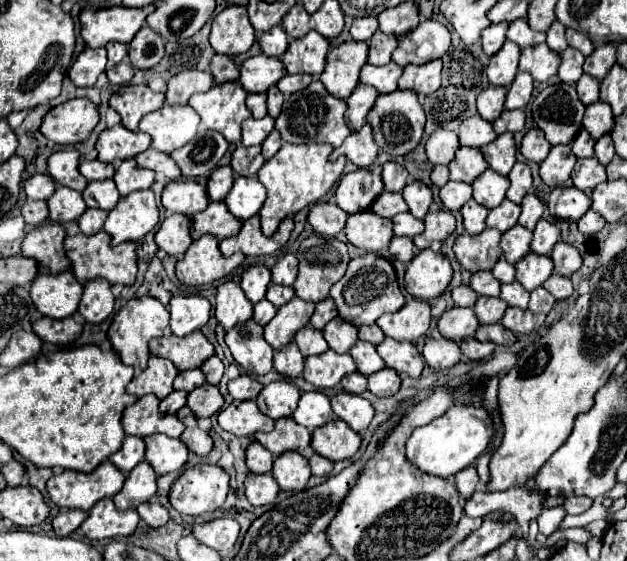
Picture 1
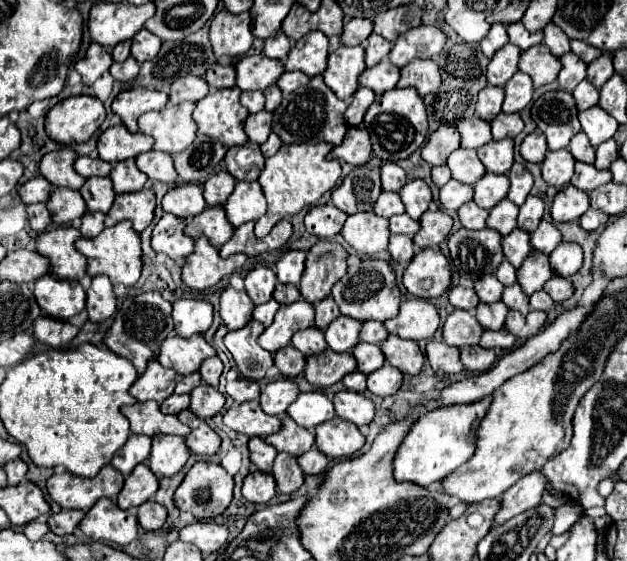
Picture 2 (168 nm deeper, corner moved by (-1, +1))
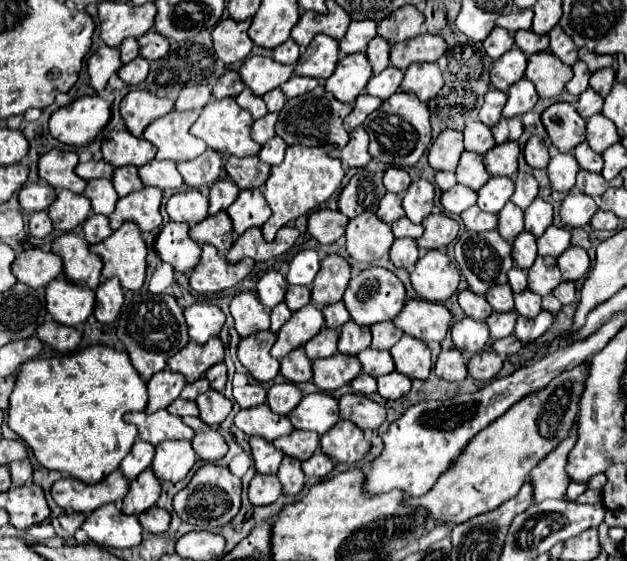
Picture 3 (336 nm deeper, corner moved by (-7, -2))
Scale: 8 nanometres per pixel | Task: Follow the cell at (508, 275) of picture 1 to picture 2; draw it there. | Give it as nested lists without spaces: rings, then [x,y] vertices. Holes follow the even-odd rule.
[[[503,261],[499,267],[497,267],[497,279],[503,283],[503,285],[515,285],[517,283],[517,275],[515,275],[515,267],[509,263],[509,261]]]

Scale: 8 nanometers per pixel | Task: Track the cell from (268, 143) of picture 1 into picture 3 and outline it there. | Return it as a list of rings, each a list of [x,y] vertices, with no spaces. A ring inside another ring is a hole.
[[[279,136],[271,138],[267,144],[263,144],[261,152],[259,152],[259,160],[263,160],[269,166],[277,166],[283,160],[287,144],[283,140],[279,140]]]

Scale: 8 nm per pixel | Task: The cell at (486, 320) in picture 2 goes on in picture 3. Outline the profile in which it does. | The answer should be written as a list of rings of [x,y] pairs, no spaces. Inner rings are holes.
[[[493,312],[487,318],[489,330],[491,330],[491,338],[507,338],[513,334],[515,328],[515,320],[517,320],[517,312],[507,312],[507,314],[497,314]]]

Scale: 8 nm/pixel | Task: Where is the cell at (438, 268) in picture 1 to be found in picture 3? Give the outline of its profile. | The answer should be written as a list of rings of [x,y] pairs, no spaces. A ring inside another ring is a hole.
[[[431,250],[417,260],[411,274],[415,292],[431,302],[445,302],[459,286],[459,270],[441,250]]]

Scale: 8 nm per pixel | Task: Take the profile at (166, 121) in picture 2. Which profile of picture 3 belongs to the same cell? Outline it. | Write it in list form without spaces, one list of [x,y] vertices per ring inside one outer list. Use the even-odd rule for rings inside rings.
[[[169,112],[163,118],[157,118],[149,128],[145,128],[143,138],[157,146],[159,160],[195,160],[201,156],[207,146],[203,140],[189,134],[191,124],[197,120],[199,112]]]

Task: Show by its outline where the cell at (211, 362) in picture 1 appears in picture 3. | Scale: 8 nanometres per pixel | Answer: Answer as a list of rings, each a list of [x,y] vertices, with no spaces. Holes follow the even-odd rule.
[[[223,362],[215,364],[211,370],[207,370],[205,378],[209,380],[209,384],[211,384],[213,390],[223,392],[225,390],[225,382],[227,382],[227,366]]]

